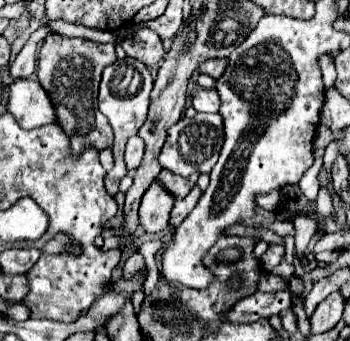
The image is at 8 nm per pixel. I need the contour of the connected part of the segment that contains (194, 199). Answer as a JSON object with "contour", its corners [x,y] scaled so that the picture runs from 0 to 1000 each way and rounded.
{"contour":[[[551,545],[551,557],[534,569],[534,581],[500,592],[500,604],[494,604],[494,616],[489,616],[489,645],[483,645],[483,657],[506,669],[506,663],[523,651],[523,639],[557,610],[557,598],[569,592],[569,575],[574,575],[569,545]]]}

